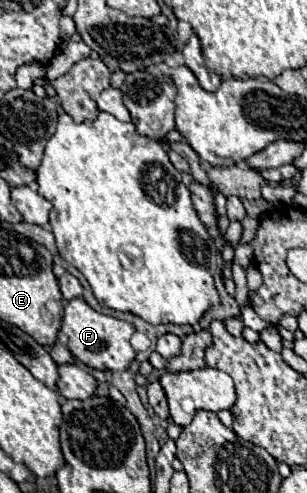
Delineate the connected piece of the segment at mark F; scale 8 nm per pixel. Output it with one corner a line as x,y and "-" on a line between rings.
82,298
70,300
64,306
62,334
68,336
70,352
90,368
112,370
112,372
126,370
130,366
130,362
136,358
136,352
130,344
130,338
134,332
136,332
136,328
130,322
118,320
112,316
104,316
104,314
92,310

